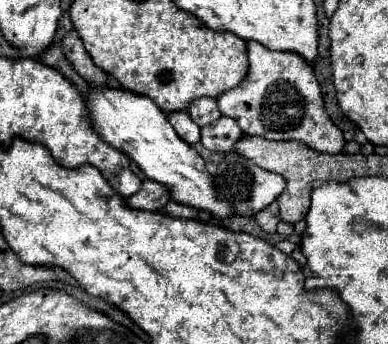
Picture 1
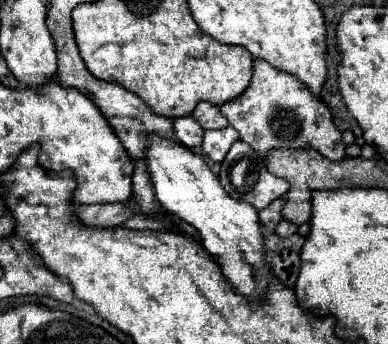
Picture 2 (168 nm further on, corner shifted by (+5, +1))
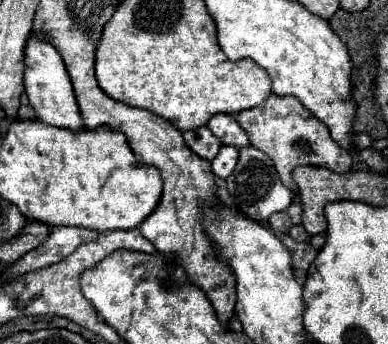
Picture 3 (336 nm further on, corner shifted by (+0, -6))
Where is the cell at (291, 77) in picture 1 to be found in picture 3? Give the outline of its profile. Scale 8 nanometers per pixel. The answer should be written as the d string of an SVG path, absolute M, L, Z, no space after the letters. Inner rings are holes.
M271 95L263 105L241 111L235 119L247 131L251 145L271 157L283 185L291 187L293 193L297 193L297 185L291 177L295 167L315 165L315 167L327 167L335 173L351 171L353 155L349 151L341 149L331 139L325 123L321 123L315 115L311 115L307 109L303 109L297 99L285 99L285 97Z

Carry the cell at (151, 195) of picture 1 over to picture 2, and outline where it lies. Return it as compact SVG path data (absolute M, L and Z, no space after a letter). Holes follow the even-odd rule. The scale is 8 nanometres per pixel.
M134 196L126 204L94 204L94 206L78 206L76 214L88 226L122 226L130 216L140 212Z

